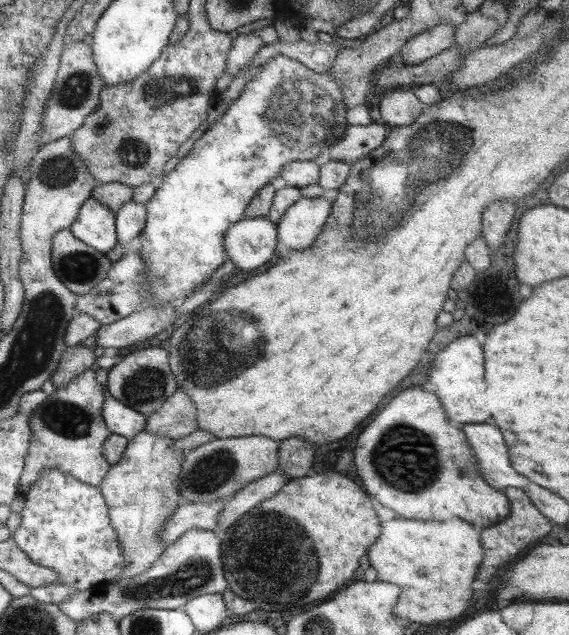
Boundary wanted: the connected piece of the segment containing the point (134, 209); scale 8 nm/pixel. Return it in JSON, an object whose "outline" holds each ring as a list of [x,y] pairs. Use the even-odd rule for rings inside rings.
{"outline":[[[132,200],[127,201],[115,211],[114,217],[116,241],[126,245],[131,239],[138,237],[144,227],[145,205]]]}

